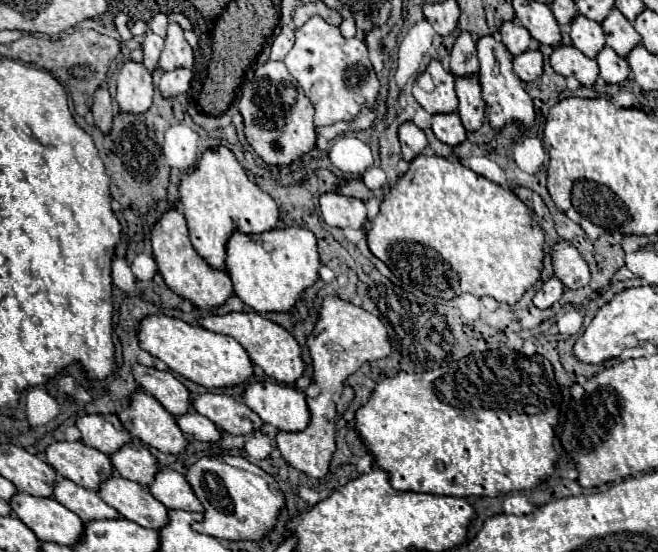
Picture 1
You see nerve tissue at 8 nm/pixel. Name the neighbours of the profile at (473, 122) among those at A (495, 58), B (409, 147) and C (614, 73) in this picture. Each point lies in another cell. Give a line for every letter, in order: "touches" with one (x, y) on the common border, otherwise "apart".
A: touches (482, 97)
B: apart
C: apart

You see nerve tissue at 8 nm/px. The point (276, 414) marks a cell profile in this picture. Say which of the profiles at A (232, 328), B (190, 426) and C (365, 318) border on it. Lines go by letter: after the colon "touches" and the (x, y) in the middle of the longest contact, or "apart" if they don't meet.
A: touches (280, 382)
B: apart
C: touches (306, 425)

